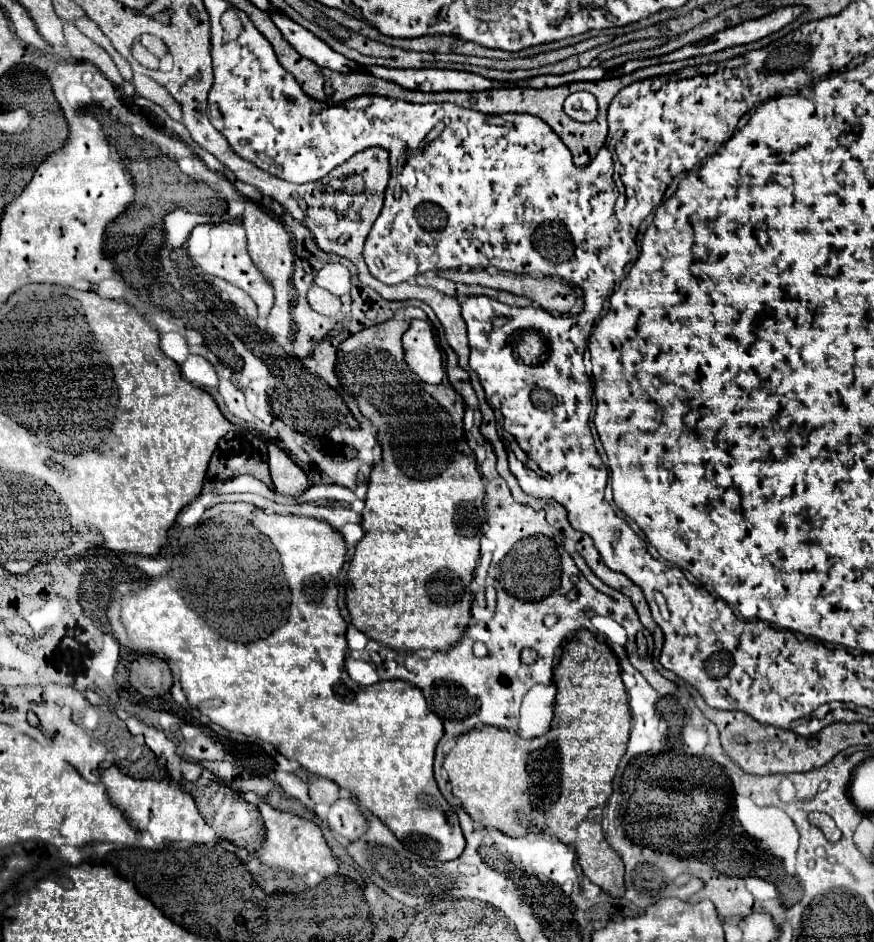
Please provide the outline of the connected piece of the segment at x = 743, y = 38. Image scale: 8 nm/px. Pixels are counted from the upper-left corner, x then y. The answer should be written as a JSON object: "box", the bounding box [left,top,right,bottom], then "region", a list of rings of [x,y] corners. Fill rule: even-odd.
{"box":[714,6,804,50],"region":[[[790,6],[790,8],[780,8],[780,10],[774,10],[762,18],[756,18],[756,20],[748,20],[748,22],[742,22],[738,26],[732,26],[732,28],[726,28],[726,30],[720,30],[714,34],[714,40],[718,42],[720,50],[724,48],[730,48],[730,46],[740,46],[740,44],[748,44],[748,42],[754,42],[754,40],[760,40],[772,32],[778,32],[782,26],[786,26],[788,22],[796,20],[800,14],[804,12],[804,8],[800,6]]]}

